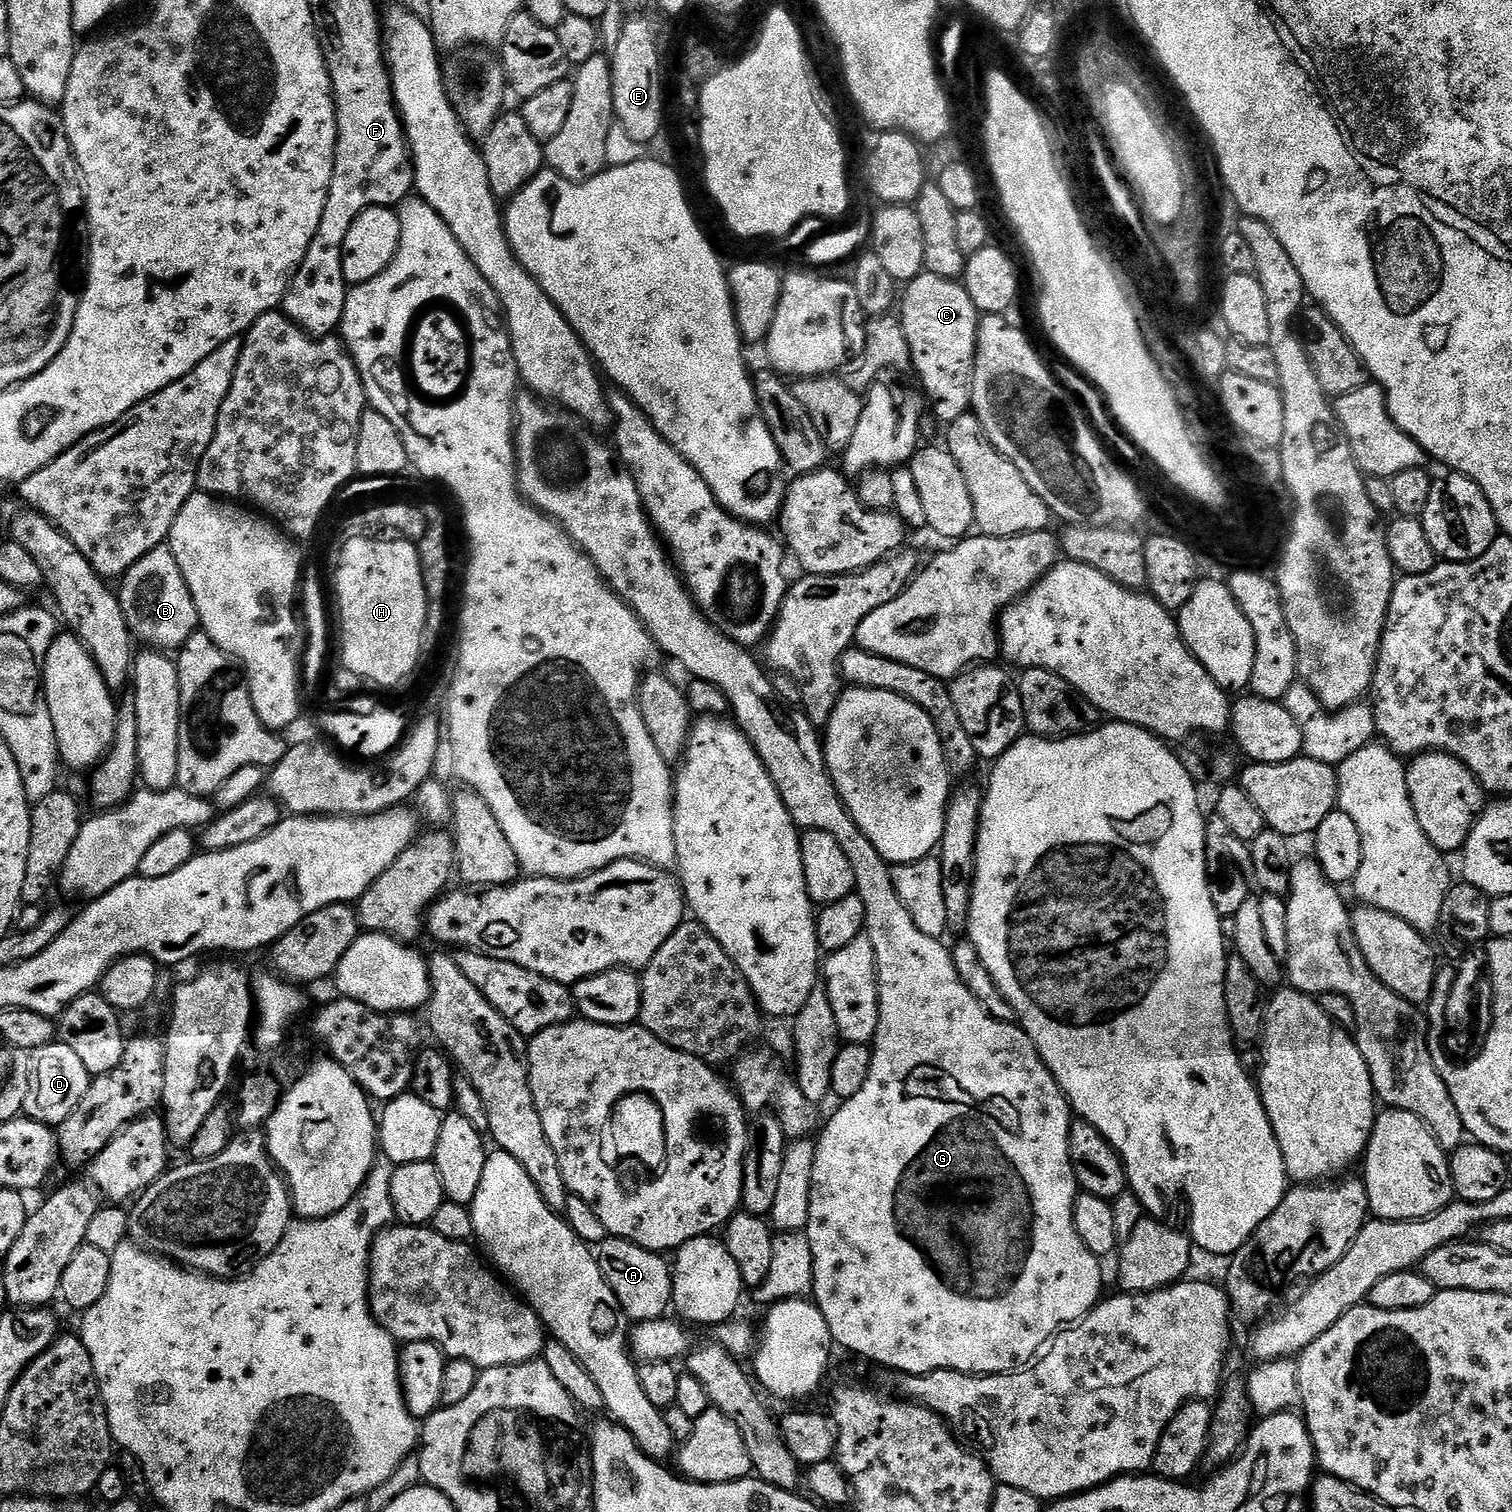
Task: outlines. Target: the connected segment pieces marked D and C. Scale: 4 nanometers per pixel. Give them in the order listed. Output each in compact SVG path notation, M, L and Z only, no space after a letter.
M53 1042L42 1046L38 1051L31 1053L28 1070L28 1093L24 1103L24 1112L27 1119L37 1120L49 1126L59 1126L64 1119L82 1102L82 1094L86 1094L92 1085L86 1066L70 1046Z
M927 270L920 273L919 276L915 276L913 280L907 281L905 290L902 292L902 299L898 304L898 315L902 326L906 330L906 342L910 346L910 354L912 355L912 368L914 372L917 372L920 375L920 384L924 387L923 395L926 397L928 395L928 400L932 403L932 412L941 420L944 426L952 424L954 418L962 418L972 406L972 375L974 374L974 362L976 361L976 335L978 334L978 326L980 325L980 316L976 311L974 302L970 302L970 294L966 294L963 283L959 279L947 280L942 278L938 274L929 272Z

